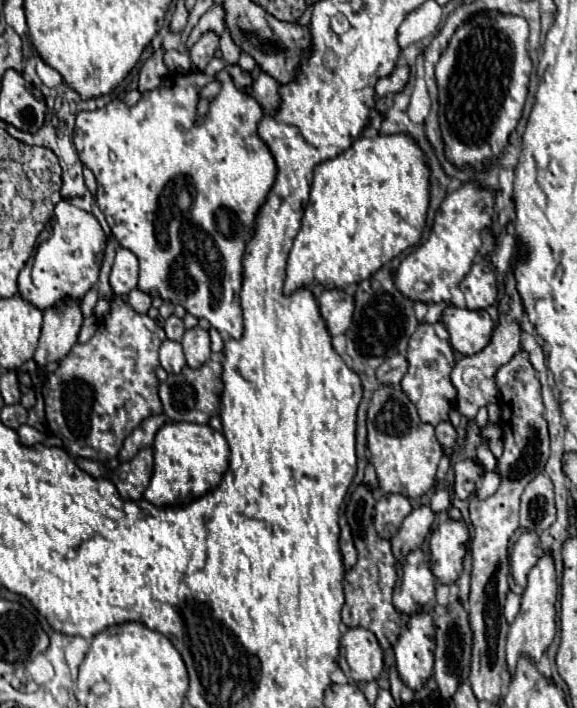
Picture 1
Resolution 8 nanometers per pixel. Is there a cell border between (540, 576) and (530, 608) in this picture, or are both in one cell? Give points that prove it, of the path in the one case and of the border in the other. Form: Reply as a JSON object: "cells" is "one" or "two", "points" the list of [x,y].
{"cells":"one","points":[[537,591]]}

